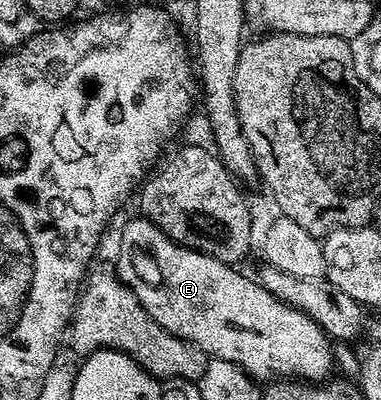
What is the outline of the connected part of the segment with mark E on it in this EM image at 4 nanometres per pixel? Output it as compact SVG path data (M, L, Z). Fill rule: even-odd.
M135 216L132 222L127 222L123 226L123 235L119 238L119 262L117 261L117 273L120 282L124 282L133 292L133 296L137 296L137 300L145 308L145 312L149 312L149 316L153 316L153 320L157 320L157 324L161 324L161 328L165 328L173 336L183 338L186 342L197 344L197 348L201 348L211 358L220 358L221 360L231 361L237 365L259 384L270 384L276 380L323 380L328 377L327 374L331 370L331 346L326 334L322 328L310 318L309 315L295 310L291 306L286 306L281 300L277 300L269 292L265 292L265 288L259 285L254 277L246 278L234 265L217 260L208 254L202 254L196 250L188 250L185 246L180 246L169 236L165 236L163 232L158 230L147 218Z

